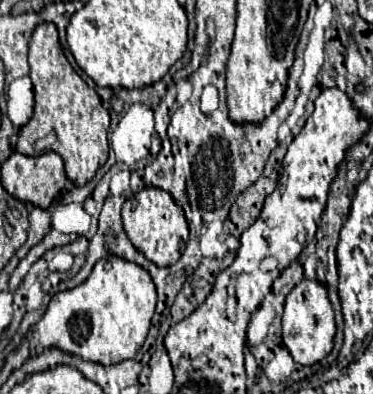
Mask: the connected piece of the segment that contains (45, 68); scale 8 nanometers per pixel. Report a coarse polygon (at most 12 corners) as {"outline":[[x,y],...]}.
{"outline":[[54,23],[28,43],[34,115],[16,151],[54,131],[68,179],[108,159],[108,109],[68,63]]}

